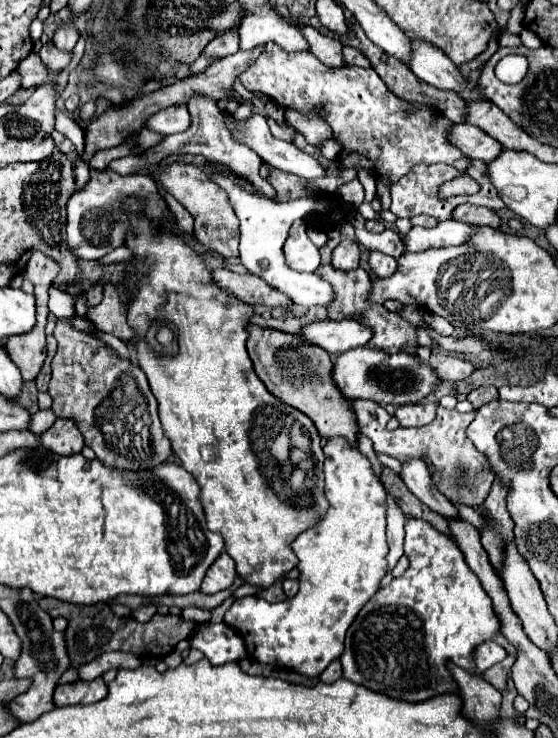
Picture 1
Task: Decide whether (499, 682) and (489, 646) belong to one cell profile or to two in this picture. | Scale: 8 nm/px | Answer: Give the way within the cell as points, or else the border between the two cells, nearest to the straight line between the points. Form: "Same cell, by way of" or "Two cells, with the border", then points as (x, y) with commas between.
Two cells, with the border (481, 673), (491, 668), (491, 666), (498, 664), (499, 662), (501, 662), (501, 660), (504, 660), (508, 655)

